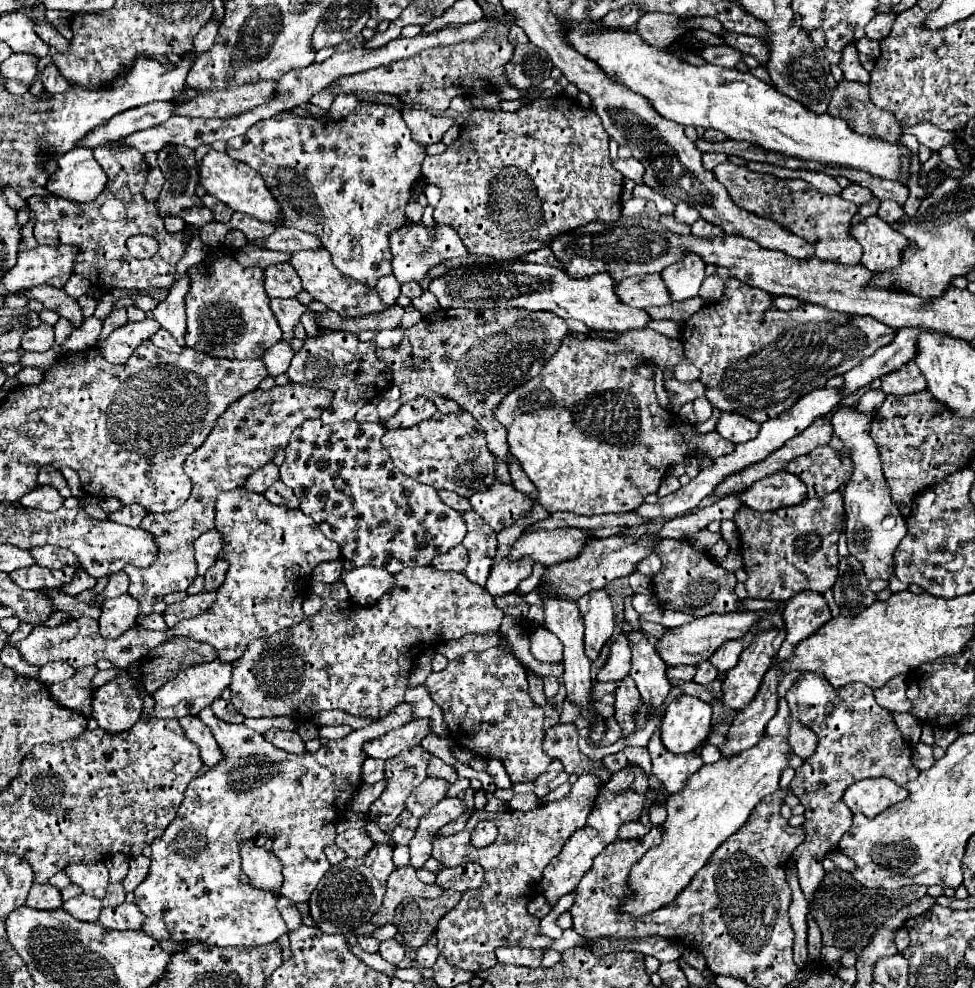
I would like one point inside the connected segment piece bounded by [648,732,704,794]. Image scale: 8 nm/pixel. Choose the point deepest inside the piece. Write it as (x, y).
(674, 771)

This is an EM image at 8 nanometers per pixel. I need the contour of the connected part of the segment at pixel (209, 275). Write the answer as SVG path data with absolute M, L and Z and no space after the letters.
M230 254L218 260L204 260L192 266L190 290L186 294L188 332L186 344L214 358L246 360L262 354L282 340L280 326L270 308L270 296L264 290L264 270L242 266Z

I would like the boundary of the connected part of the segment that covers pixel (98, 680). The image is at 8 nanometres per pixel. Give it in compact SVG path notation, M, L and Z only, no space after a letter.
M112 667L111 669L108 670L102 670L98 672L95 677L92 679L92 686L94 689L99 688L100 686L104 685L106 682L109 682L120 672L120 670L123 670L118 667Z

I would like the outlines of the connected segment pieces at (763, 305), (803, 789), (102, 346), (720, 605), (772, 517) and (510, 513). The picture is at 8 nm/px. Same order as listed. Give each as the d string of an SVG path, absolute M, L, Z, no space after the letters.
M728 278L724 298L698 310L690 320L686 320L682 344L684 356L702 372L700 382L706 386L706 398L710 404L720 412L736 412L762 424L768 418L776 418L780 410L788 410L788 406L798 402L804 394L824 388L832 376L846 374L878 348L890 344L894 336L896 330L876 322L874 318L836 316L828 308L816 304L806 304L806 310L798 308L792 312L780 312L774 308L770 294L764 294L764 290L756 290L736 278Z
M812 672L810 678L798 678L792 684L792 688L786 692L786 702L792 718L818 736L816 752L804 760L790 782L792 794L806 808L806 822L802 824L806 828L806 838L804 844L800 844L794 852L794 860L802 892L806 900L810 900L816 886L824 878L824 868L818 862L824 860L828 850L838 846L842 834L852 824L854 814L842 802L844 790L858 780L878 776L886 776L898 786L904 786L906 782L918 778L920 770L912 764L910 746L904 742L892 712L876 704L870 686L854 682L844 688L832 688L824 676Z
M150 318L144 322L128 322L124 326L116 328L106 340L100 340L98 350L100 350L100 354L104 354L104 358L108 362L124 364L132 356L132 350L140 342L150 338L158 328L160 328L160 324Z
M660 540L654 550L660 560L662 568L654 576L654 592L664 608L672 608L684 614L692 614L694 618L702 618L708 614L728 614L728 612L740 612L740 600L734 592L736 588L736 576L708 556L708 552L696 550L692 542L688 540Z
M842 492L826 494L818 500L806 500L800 506L782 508L776 512L754 512L742 506L736 512L736 526L740 532L740 550L744 556L744 570L748 574L746 590L750 598L786 602L802 590L814 590L824 594L838 578L838 538L844 522L844 498Z
M498 478L486 492L470 496L470 502L474 512L478 512L496 532L522 518L534 506L534 502L526 494L502 484Z

